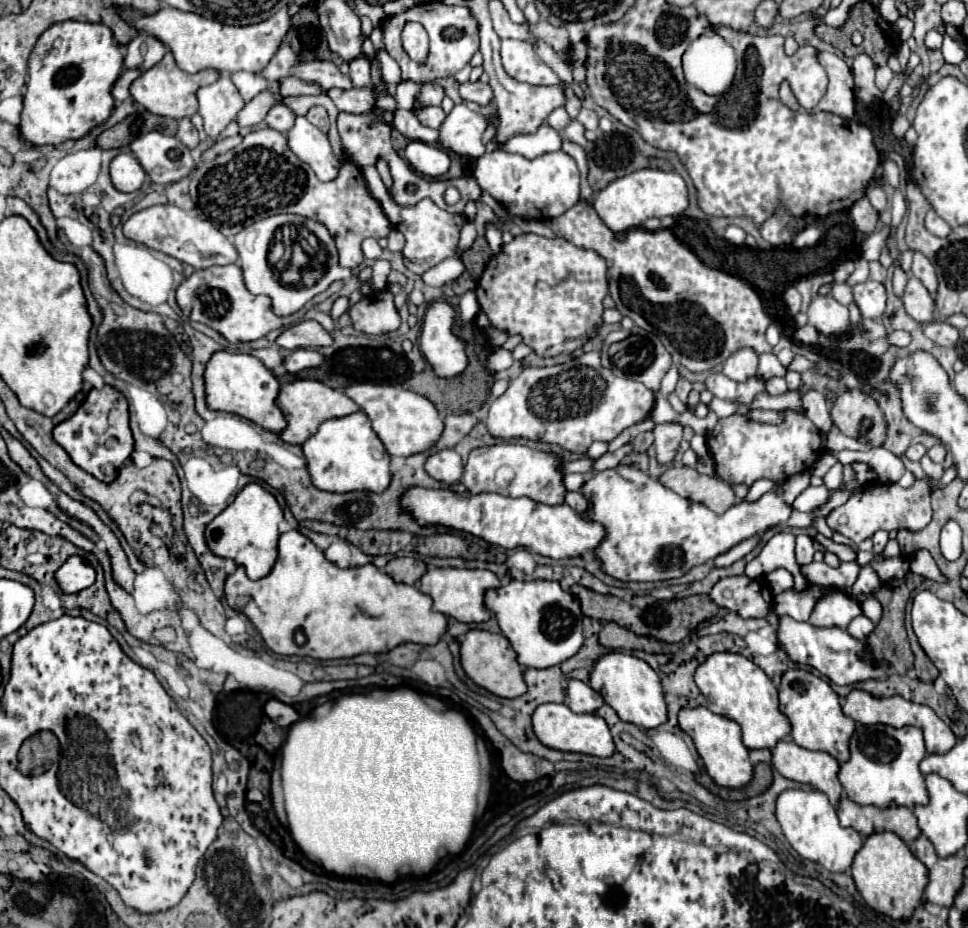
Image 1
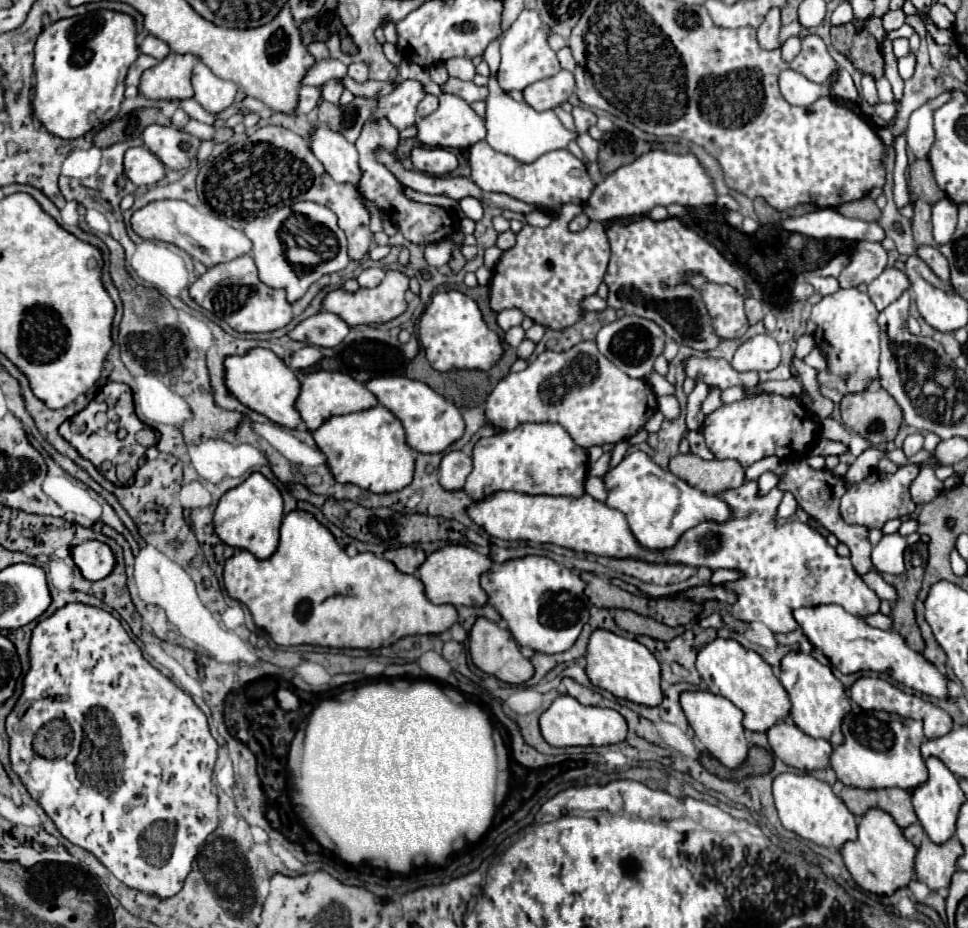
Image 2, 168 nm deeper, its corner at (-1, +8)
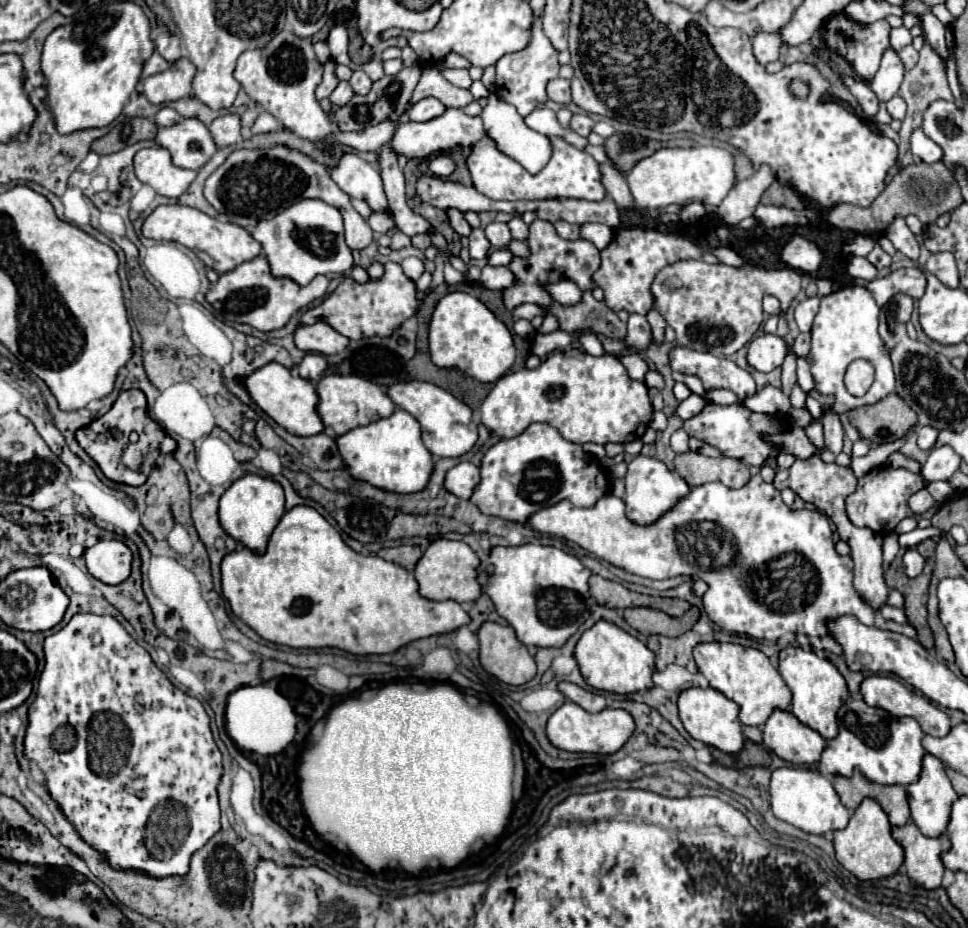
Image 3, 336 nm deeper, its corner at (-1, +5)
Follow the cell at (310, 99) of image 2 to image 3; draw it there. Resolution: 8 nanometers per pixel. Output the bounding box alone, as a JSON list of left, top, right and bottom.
[316,61,338,101]

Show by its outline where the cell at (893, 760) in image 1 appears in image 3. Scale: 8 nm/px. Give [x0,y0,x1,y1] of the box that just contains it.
[818,699,924,785]

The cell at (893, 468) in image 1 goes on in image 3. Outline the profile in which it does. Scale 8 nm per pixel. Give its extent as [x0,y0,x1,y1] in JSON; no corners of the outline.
[916,427,936,449]

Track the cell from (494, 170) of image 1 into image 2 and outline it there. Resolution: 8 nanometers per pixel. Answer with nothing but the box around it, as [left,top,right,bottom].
[472,140,594,208]

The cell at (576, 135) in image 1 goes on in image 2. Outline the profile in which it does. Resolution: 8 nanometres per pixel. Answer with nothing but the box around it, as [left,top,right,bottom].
[576,134,600,166]

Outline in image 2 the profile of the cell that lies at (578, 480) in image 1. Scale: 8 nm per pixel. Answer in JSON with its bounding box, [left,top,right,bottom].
[588,452,612,476]

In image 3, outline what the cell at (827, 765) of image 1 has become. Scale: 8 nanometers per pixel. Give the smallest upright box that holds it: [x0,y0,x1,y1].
[764,709,826,765]

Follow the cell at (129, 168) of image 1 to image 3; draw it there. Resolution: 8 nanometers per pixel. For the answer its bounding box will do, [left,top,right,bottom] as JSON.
[134,147,196,199]

